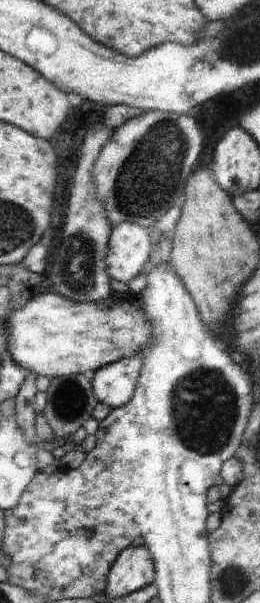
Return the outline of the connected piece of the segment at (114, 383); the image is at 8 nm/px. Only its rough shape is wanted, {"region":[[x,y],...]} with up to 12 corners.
{"region":[[143,355],[96,370],[98,402],[124,406],[134,394]]}

